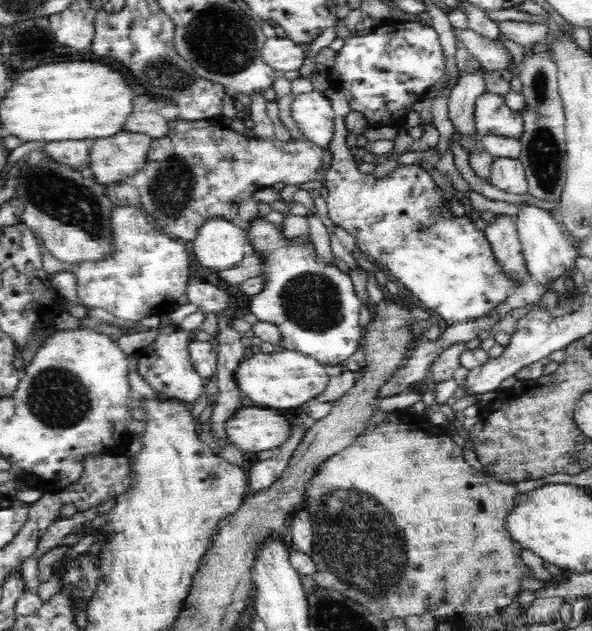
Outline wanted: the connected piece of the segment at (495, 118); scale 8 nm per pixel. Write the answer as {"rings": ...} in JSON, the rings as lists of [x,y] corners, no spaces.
{"rings":[[[479,95],[473,103],[473,120],[479,136],[493,134],[519,137],[523,133],[523,120],[518,112],[511,111],[503,104],[501,95]]]}

